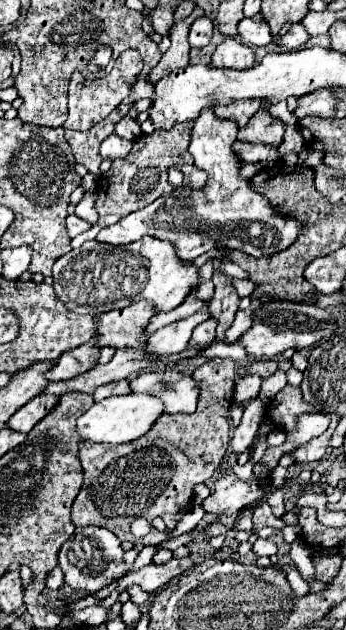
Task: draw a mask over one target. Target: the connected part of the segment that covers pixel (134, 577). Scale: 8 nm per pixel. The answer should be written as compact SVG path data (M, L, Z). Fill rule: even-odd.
M173 557L171 561L167 561L167 563L163 563L163 565L151 563L151 565L143 567L143 569L139 569L139 571L131 571L129 575L121 577L121 579L118 580L117 590L120 594L124 589L129 587L131 583L135 583L135 585L139 585L143 591L153 593L153 591L157 591L159 587L163 587L165 583L169 583L173 577L185 573L189 567L193 567L191 557L183 557L183 559Z

